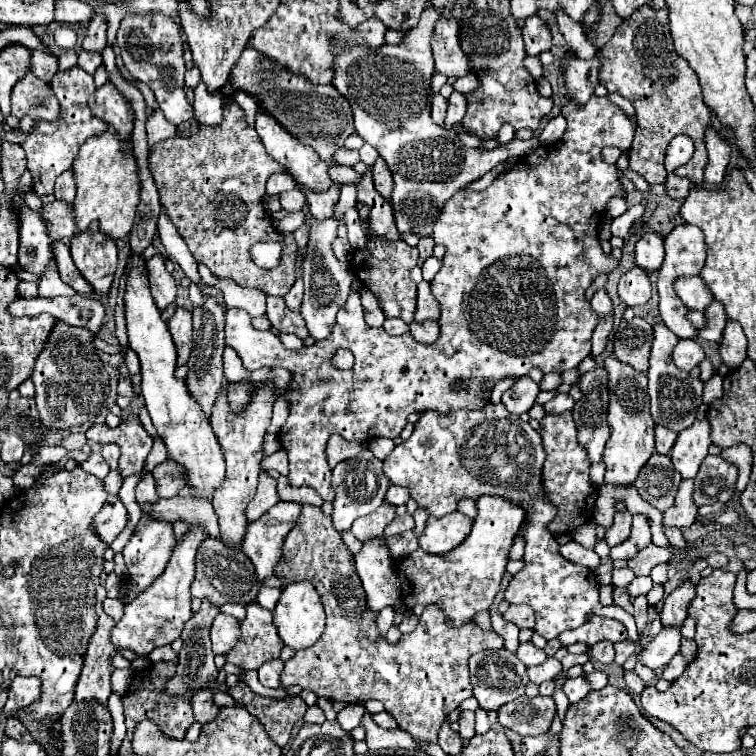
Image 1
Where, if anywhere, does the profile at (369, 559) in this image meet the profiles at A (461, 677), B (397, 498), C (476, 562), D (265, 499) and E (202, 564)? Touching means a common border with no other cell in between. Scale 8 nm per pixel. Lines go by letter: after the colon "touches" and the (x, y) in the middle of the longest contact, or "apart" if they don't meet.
A: touches (362, 587)
B: apart
C: touches (399, 582)
D: apart
E: apart

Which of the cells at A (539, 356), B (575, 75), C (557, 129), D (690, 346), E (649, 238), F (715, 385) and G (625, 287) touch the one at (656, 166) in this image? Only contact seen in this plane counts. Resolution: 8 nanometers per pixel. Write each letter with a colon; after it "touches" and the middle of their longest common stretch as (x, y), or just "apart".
A: touches (633, 136)
B: touches (600, 67)
C: apart
D: apart
E: apart
F: apart
G: apart

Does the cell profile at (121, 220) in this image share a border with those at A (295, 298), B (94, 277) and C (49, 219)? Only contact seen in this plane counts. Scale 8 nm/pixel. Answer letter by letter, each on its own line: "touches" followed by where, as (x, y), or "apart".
A: apart
B: touches (97, 230)
C: touches (73, 218)

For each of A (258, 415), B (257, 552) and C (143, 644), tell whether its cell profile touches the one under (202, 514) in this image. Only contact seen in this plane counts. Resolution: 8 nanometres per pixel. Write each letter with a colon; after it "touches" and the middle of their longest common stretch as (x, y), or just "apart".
A: touches (217, 518)
B: apart
C: touches (203, 525)

